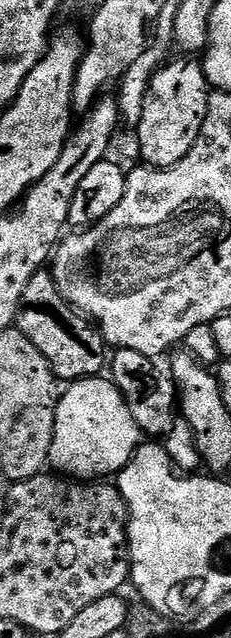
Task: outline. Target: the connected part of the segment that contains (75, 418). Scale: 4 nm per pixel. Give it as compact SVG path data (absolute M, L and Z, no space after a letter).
M105 377L78 379L66 387L57 401L49 467L78 481L105 481L116 476L143 442L141 427L135 423L127 401Z

